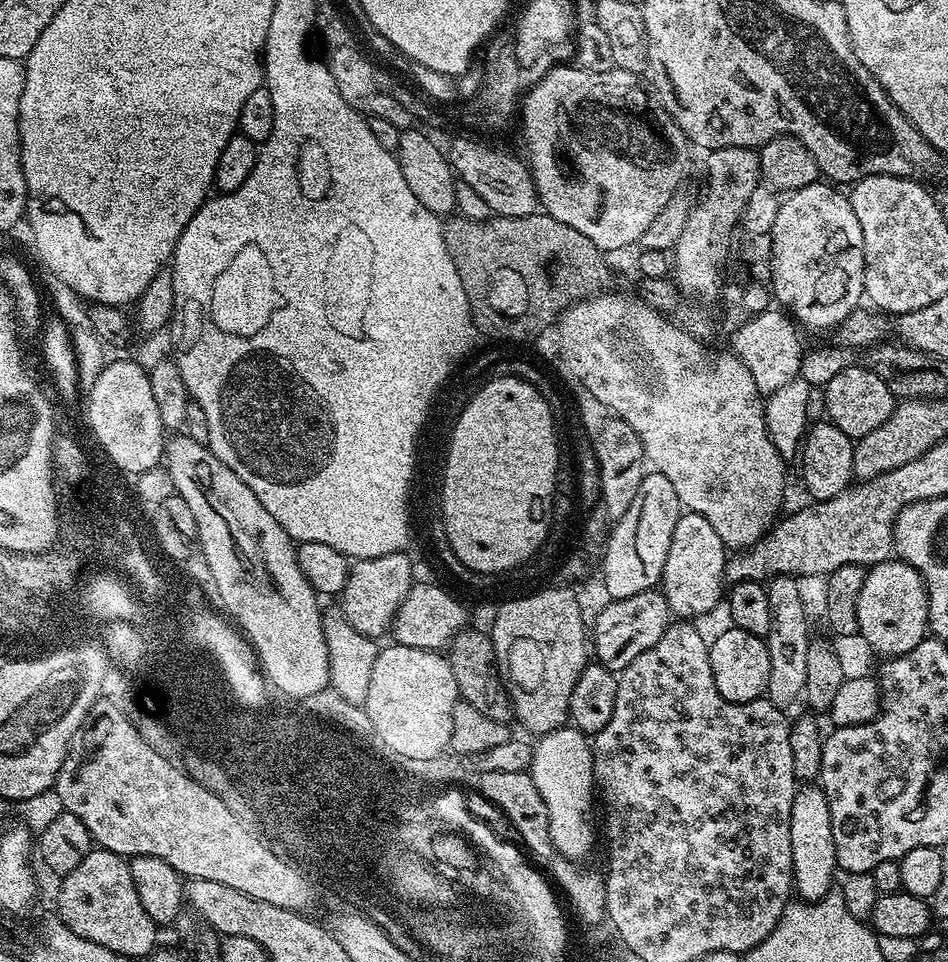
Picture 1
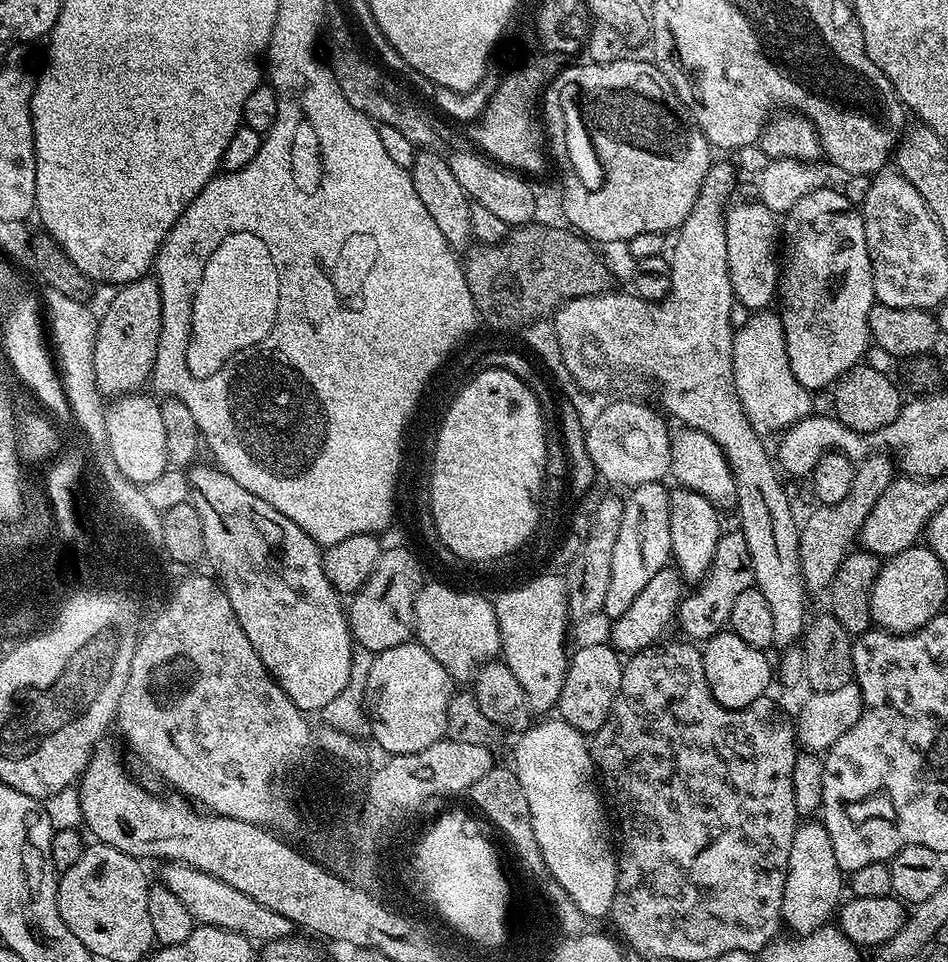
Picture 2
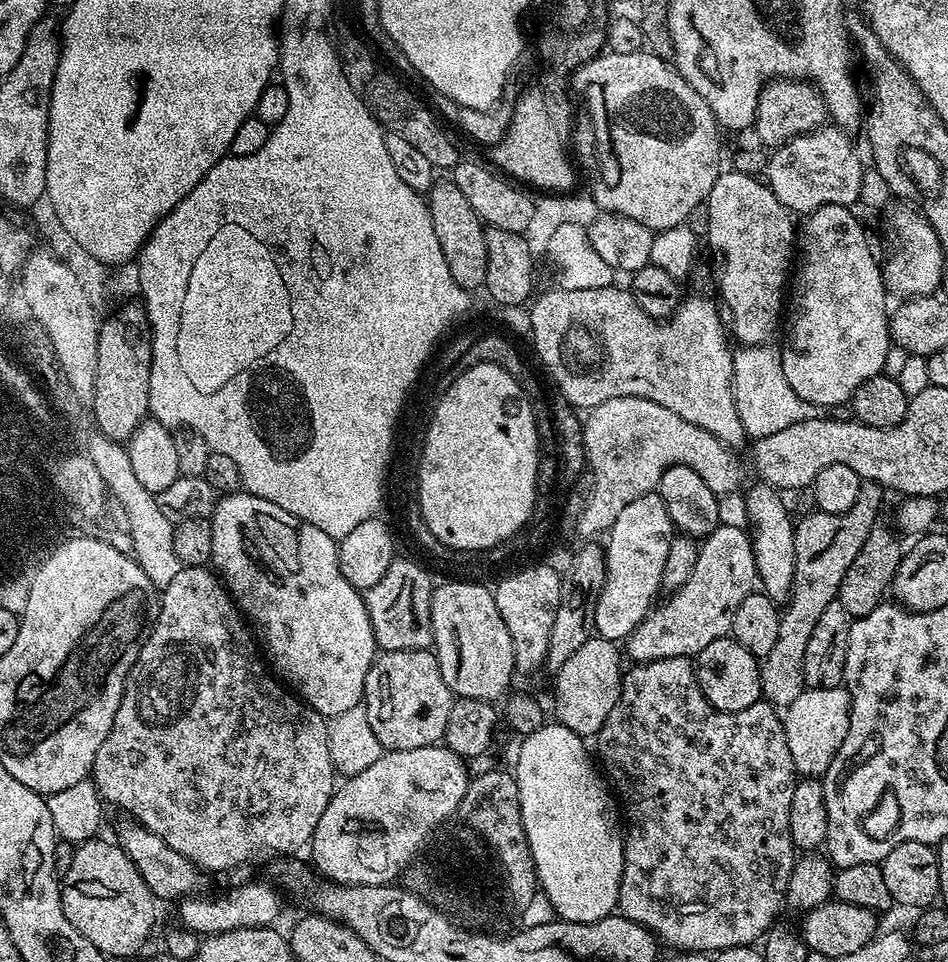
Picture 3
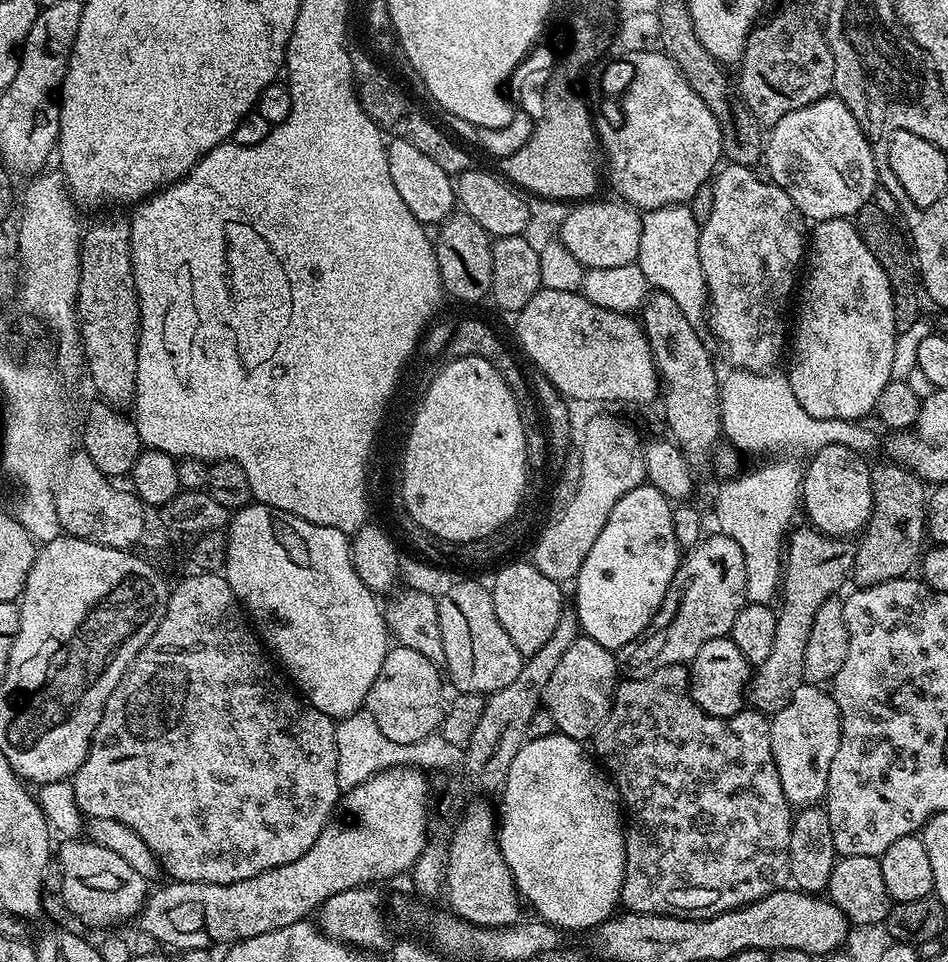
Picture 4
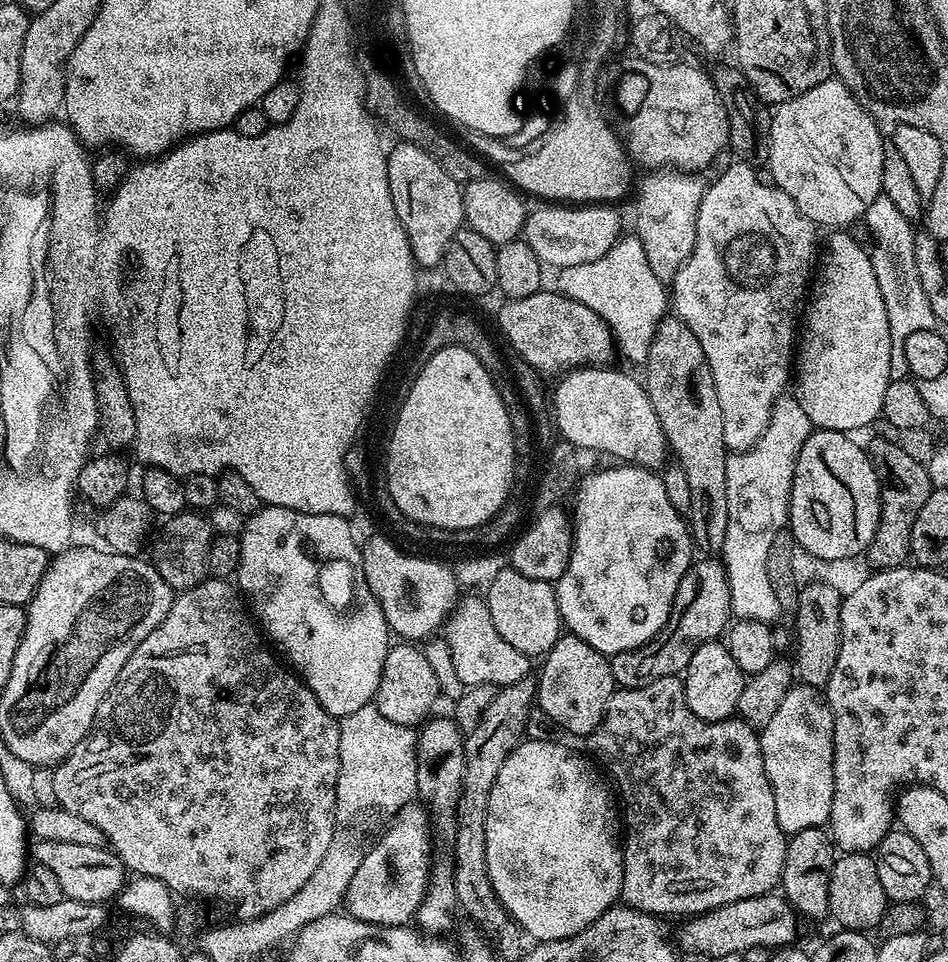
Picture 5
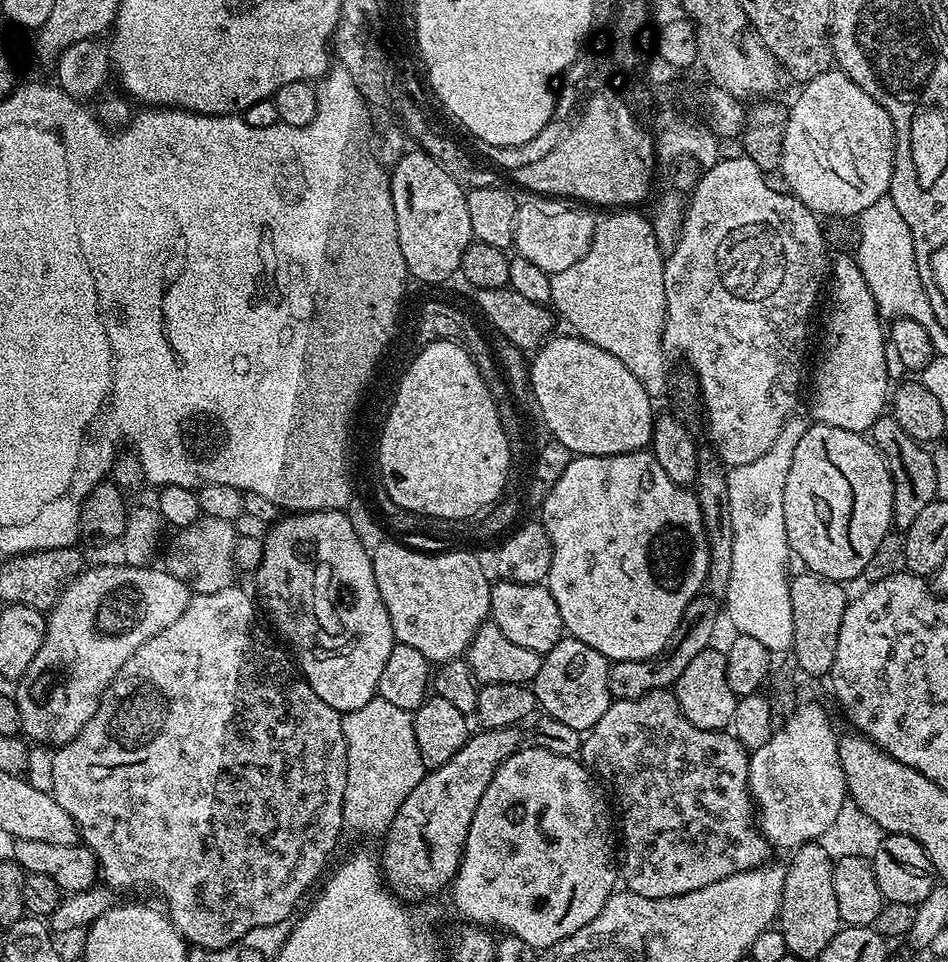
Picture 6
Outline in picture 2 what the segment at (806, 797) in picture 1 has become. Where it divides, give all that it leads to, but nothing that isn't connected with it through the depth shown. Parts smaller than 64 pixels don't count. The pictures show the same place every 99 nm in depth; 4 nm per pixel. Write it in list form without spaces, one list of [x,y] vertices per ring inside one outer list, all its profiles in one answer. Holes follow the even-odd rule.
[[[812,818],[801,823],[794,834],[794,842],[790,842],[790,862],[786,866],[786,886],[782,894],[782,914],[780,915],[783,927],[789,928],[793,937],[805,936],[817,932],[825,927],[828,920],[837,915],[846,892],[846,876],[838,866],[838,858],[834,858],[834,846],[830,842],[830,834],[819,819]]]

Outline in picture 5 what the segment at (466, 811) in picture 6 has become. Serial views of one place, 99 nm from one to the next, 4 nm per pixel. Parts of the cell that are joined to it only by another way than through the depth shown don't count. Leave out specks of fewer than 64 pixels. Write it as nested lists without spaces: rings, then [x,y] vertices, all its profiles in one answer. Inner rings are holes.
[[[420,802],[402,805],[391,820],[392,825],[385,830],[384,837],[365,851],[354,878],[350,878],[343,907],[347,915],[367,924],[404,926],[415,917],[428,889],[428,877],[434,867],[434,829],[428,809]]]

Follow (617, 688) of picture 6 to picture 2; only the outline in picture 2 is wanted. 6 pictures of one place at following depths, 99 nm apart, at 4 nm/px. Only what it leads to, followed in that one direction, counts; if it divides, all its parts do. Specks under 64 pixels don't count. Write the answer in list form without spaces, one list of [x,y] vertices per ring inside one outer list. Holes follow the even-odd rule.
[[[739,530],[725,531],[714,550],[714,558],[712,565],[708,568],[708,575],[693,587],[696,589],[692,593],[689,591],[680,601],[678,624],[680,620],[680,628],[685,632],[681,633],[689,641],[709,640],[727,625],[730,618],[730,606],[734,606],[734,601],[737,600],[738,594],[742,594],[742,590],[751,588],[754,584],[751,567],[746,566],[747,564],[748,548],[744,544],[744,536]]]

